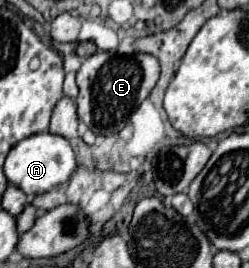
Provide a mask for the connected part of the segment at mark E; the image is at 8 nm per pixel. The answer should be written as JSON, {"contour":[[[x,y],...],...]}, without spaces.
{"contour":[[[94,53],[84,59],[82,67],[76,73],[76,83],[80,95],[78,103],[78,117],[96,133],[108,135],[118,133],[130,113],[150,95],[152,87],[156,85],[160,75],[160,65],[152,55],[118,55],[118,53]]]}

